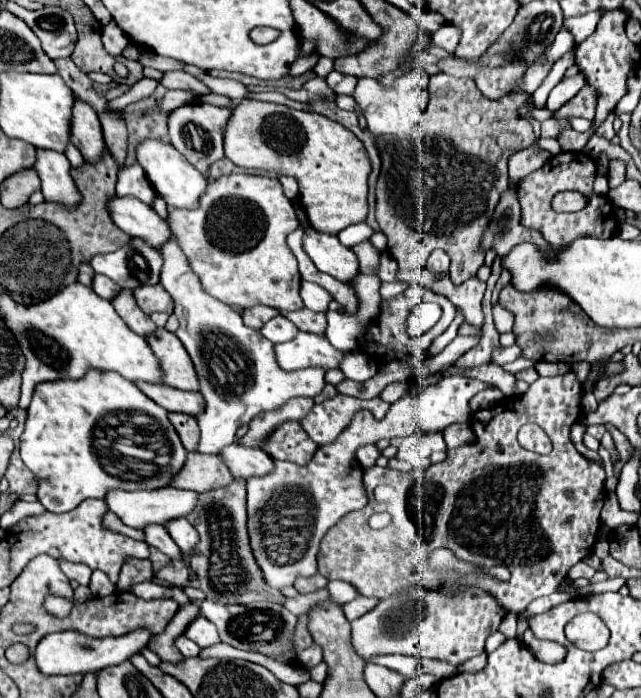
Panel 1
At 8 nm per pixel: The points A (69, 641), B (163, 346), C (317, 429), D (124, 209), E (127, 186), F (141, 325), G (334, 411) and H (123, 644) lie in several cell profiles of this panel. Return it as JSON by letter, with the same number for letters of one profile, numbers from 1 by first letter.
{"A":1,"B":2,"C":3,"D":4,"E":5,"F":6,"G":3,"H":1}

